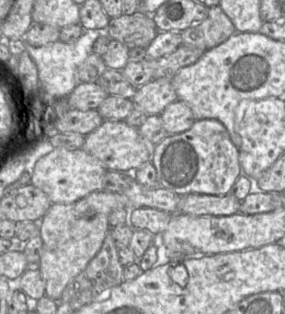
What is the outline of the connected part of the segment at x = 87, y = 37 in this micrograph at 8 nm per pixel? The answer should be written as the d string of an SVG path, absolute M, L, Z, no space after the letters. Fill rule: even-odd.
M84 30L82 35L73 43L64 43L58 40L40 47L34 47L25 42L25 49L37 68L43 103L63 105L67 95L78 84L80 65L92 53L92 45L101 34L106 33L100 30Z

